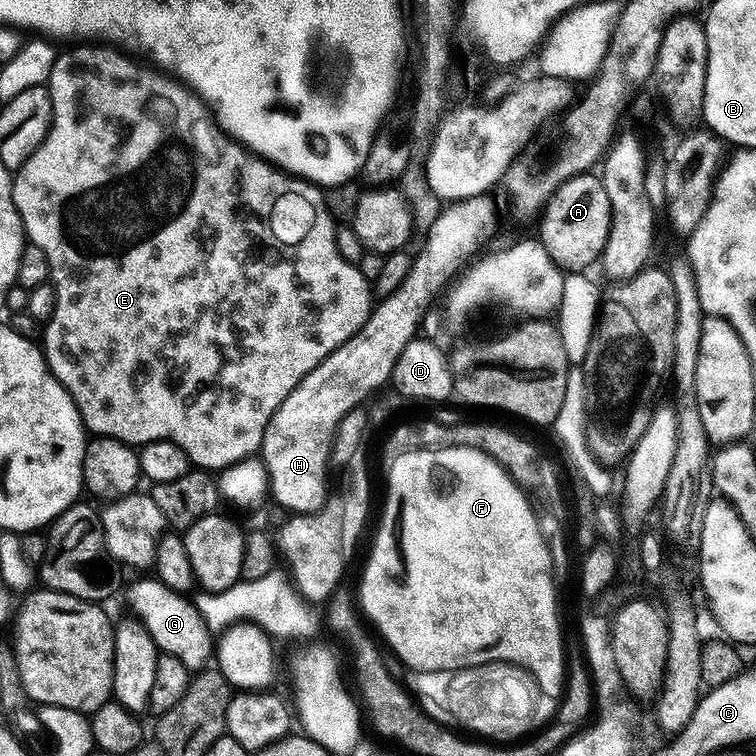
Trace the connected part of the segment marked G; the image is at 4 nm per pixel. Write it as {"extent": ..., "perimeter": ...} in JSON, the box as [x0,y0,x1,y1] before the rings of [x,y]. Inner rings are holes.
{"extent":[128,580,214,670],"perimeter":[[[136,580],[128,588],[128,604],[132,607],[131,615],[135,617],[145,630],[154,638],[157,649],[163,655],[178,658],[182,666],[190,670],[200,670],[211,659],[214,642],[208,631],[202,614],[195,603],[187,595],[170,590],[161,580]]]}

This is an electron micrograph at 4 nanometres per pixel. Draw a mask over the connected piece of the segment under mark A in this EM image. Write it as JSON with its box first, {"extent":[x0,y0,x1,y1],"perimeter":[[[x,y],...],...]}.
{"extent":[538,174,611,273],"perimeter":[[[596,174],[575,176],[560,187],[539,217],[538,239],[565,273],[584,272],[604,255],[611,217],[610,198],[606,198],[603,179]]]}

